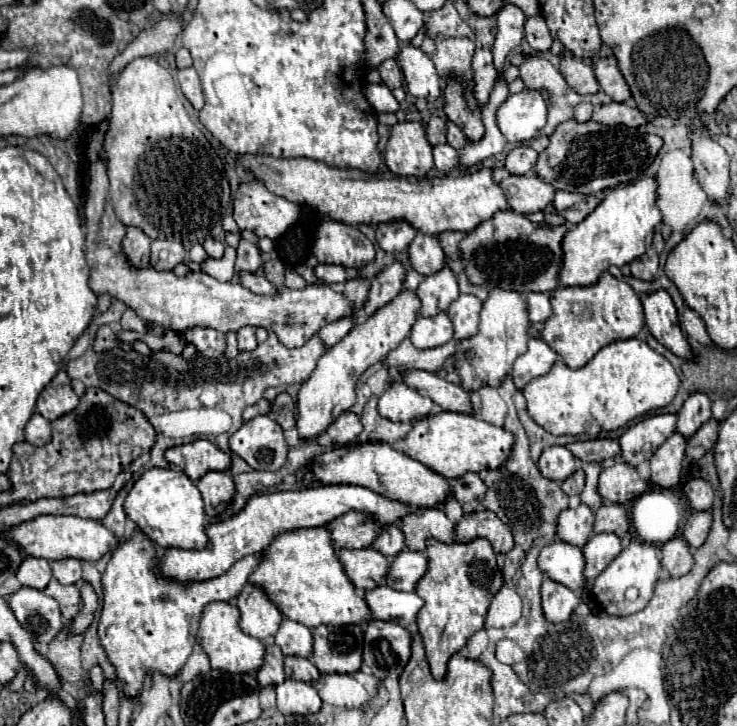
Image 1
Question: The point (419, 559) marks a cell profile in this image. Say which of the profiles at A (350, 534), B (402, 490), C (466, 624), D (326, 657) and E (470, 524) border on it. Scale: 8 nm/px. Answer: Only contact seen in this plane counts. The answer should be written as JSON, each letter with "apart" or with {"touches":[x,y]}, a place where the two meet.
{"A":"apart","B":"apart","C":{"touches":[424,572]},"D":"apart","E":"apart"}

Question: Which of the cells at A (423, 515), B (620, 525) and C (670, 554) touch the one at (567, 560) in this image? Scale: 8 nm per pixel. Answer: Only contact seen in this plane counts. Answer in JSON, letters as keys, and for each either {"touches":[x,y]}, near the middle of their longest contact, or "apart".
{"A":"apart","B":"apart","C":"apart"}

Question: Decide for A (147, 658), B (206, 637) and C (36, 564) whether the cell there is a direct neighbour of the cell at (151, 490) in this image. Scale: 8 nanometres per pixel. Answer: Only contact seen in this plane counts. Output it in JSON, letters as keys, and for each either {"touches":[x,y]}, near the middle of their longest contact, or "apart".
{"A":{"touches":[145,535]},"B":"apart","C":"apart"}

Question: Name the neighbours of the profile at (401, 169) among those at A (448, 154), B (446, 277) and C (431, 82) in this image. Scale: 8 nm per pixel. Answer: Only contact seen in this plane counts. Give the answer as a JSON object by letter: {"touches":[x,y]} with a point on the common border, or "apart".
{"A":{"touches":[432,156]},"B":"apart","C":"apart"}

